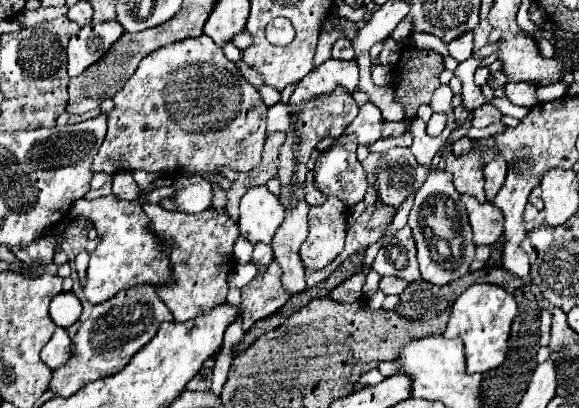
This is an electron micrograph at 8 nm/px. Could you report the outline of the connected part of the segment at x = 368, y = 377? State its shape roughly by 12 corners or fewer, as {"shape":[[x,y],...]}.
{"shape":[[379,370],[363,372],[359,384],[371,386],[385,380]]}

